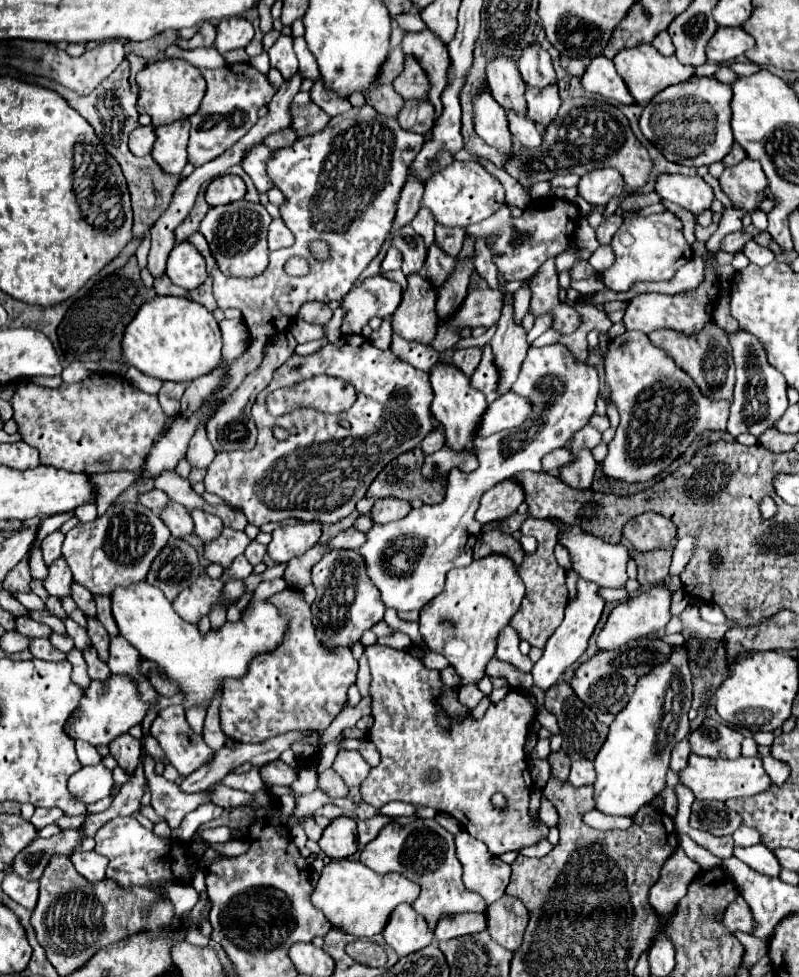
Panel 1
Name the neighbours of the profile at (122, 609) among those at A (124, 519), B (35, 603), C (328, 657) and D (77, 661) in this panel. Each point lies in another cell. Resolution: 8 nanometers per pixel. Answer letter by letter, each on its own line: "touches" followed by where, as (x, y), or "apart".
A: touches (126, 586)
B: apart
C: touches (269, 651)
D: apart

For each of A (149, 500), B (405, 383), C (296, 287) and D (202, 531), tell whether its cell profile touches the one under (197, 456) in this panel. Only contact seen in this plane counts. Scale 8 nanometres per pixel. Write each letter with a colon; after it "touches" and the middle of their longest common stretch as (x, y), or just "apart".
A: apart
B: touches (211, 461)
C: touches (190, 440)
D: apart

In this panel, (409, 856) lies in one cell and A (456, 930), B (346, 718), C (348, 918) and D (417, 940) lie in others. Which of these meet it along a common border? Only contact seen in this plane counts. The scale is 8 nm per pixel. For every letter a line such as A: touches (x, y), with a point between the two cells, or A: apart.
A: touches (458, 913)
B: apart
C: touches (394, 872)
D: touches (422, 917)

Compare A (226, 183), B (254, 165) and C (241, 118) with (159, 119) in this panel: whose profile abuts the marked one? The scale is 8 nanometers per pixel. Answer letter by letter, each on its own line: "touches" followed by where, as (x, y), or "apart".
A: apart
B: apart
C: touches (203, 95)

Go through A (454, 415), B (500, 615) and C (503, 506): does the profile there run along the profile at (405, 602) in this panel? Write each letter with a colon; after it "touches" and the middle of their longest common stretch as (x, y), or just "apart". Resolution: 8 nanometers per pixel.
A: touches (474, 446)
B: touches (445, 583)
C: touches (482, 496)

